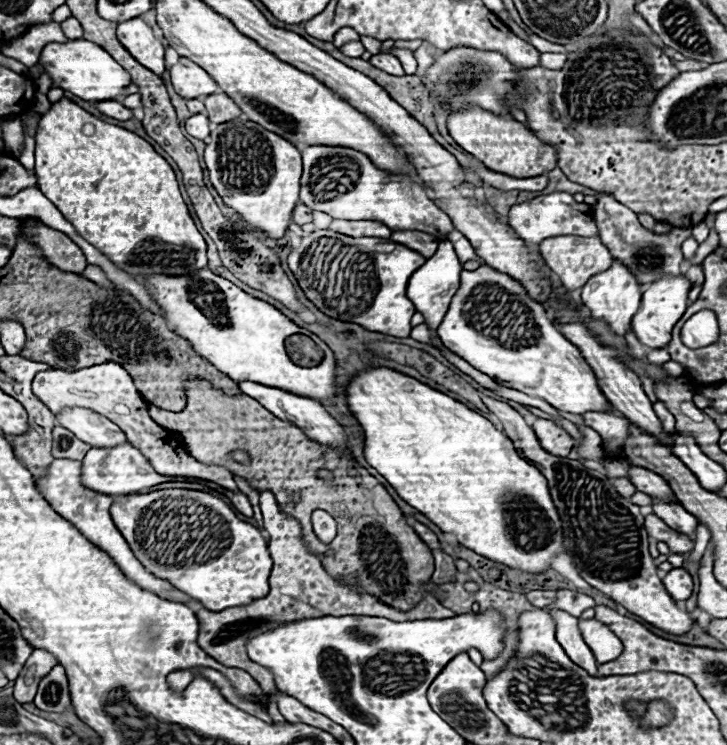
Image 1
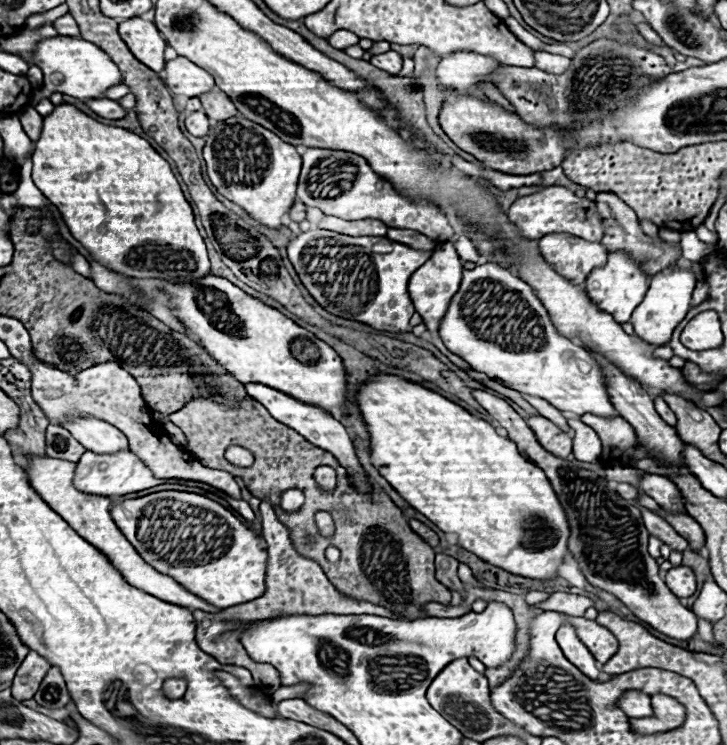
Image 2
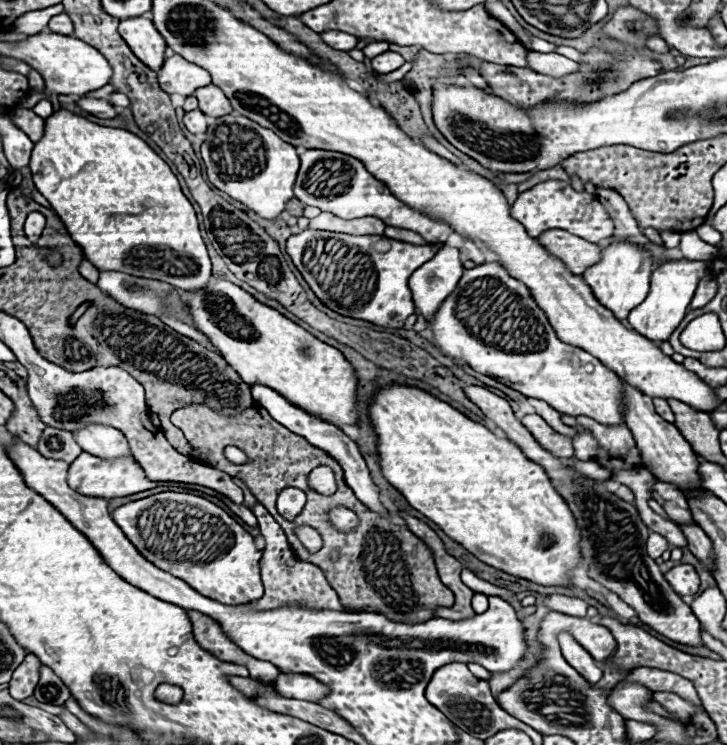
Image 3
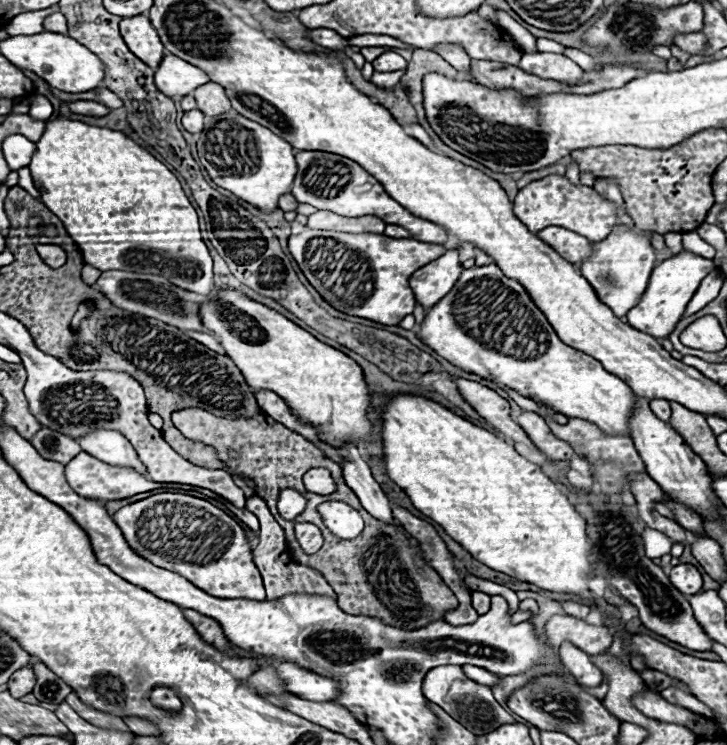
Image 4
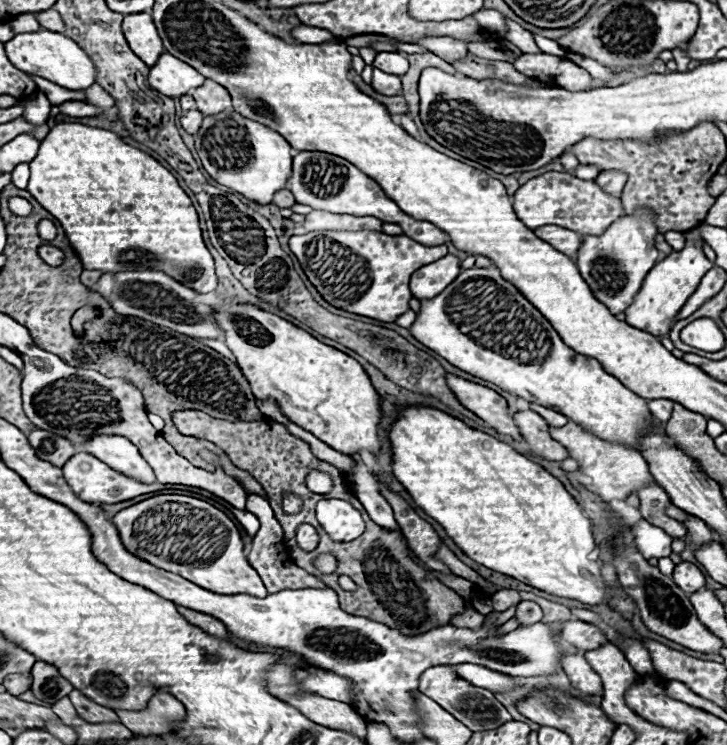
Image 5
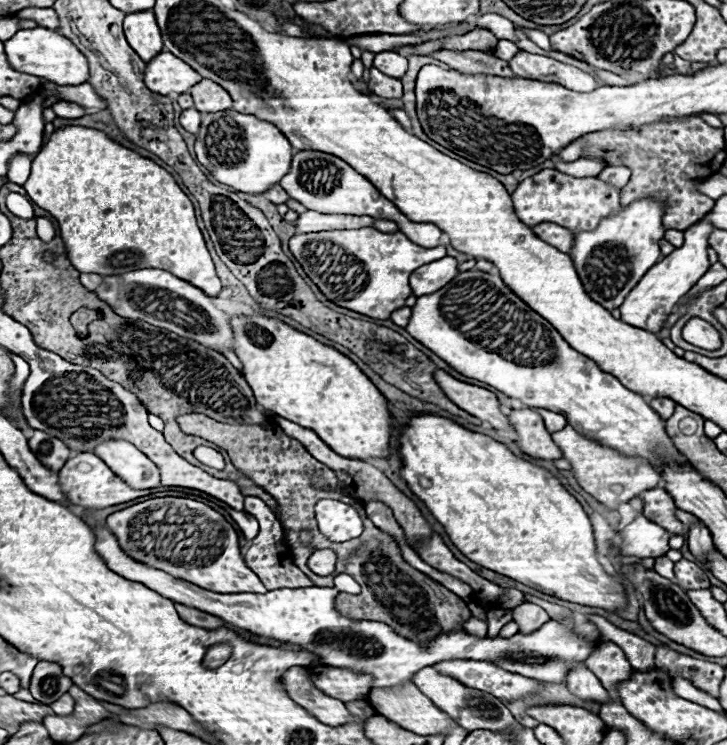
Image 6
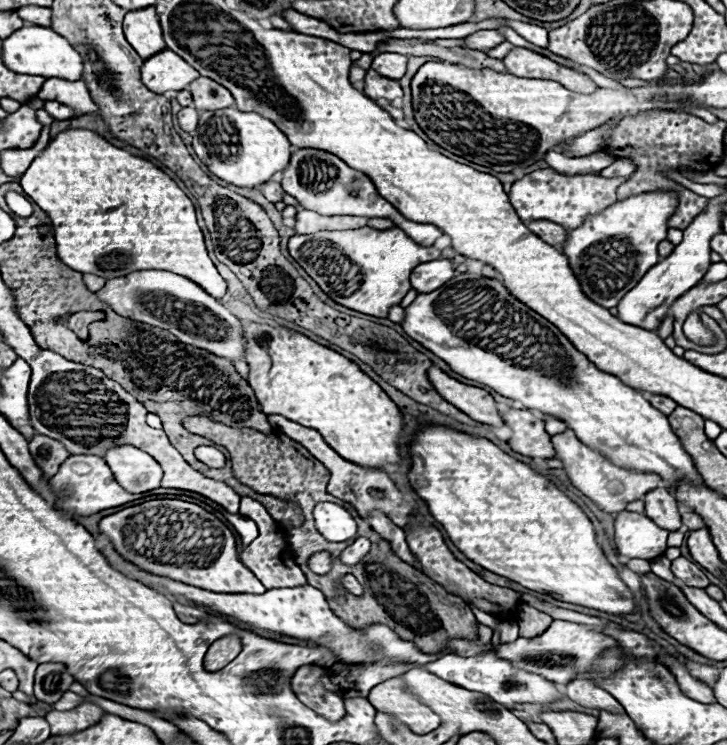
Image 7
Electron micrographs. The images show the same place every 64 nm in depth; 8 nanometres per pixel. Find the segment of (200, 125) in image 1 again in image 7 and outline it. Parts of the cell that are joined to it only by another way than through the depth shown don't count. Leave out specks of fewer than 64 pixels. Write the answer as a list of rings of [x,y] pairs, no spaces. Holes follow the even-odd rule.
[[[186,106],[178,112],[178,124],[184,132],[194,132],[194,128],[198,126],[198,112],[192,106]]]

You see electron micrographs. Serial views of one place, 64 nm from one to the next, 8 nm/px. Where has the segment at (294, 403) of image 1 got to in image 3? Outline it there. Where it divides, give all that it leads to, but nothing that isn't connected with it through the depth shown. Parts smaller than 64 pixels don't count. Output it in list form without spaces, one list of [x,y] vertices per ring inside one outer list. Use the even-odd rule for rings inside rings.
[[[252,386],[252,398],[254,398],[262,408],[266,408],[268,414],[270,414],[276,422],[280,422],[282,426],[286,426],[286,428],[292,430],[294,434],[304,436],[312,446],[322,448],[324,452],[328,452],[330,456],[334,456],[334,458],[338,460],[338,464],[344,468],[344,480],[346,480],[346,484],[354,490],[354,494],[358,496],[358,500],[362,500],[362,504],[366,504],[366,508],[370,508],[372,512],[378,512],[378,514],[382,514],[382,516],[386,514],[386,508],[384,508],[382,502],[380,502],[380,490],[378,490],[378,486],[372,482],[370,470],[368,470],[368,466],[366,466],[362,454],[358,452],[358,446],[356,446],[340,428],[336,428],[334,424],[328,424],[328,422],[324,422],[324,420],[320,420],[320,418],[310,416],[308,412],[304,412],[304,410],[300,410],[298,406],[290,404],[284,396],[280,396],[280,394],[274,392],[272,388],[266,388],[266,386]]]

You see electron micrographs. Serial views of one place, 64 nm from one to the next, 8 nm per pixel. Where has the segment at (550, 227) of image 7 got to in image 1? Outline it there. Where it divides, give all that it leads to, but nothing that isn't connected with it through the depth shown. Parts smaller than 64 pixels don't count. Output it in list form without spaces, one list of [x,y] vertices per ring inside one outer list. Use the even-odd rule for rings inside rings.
[[[554,236],[554,238],[546,238],[540,244],[540,254],[542,254],[546,266],[554,274],[558,274],[558,278],[562,280],[562,284],[568,290],[582,288],[582,284],[586,284],[586,280],[590,280],[590,276],[610,268],[610,264],[612,264],[612,256],[610,256],[608,248],[600,242],[600,238],[582,238],[582,236]]]

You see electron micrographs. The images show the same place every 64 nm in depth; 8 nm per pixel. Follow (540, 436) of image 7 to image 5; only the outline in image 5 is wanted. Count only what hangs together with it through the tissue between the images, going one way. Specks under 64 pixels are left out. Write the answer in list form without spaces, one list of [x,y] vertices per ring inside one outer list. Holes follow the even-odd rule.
[[[522,410],[514,414],[514,422],[524,438],[524,442],[530,446],[530,452],[546,458],[546,460],[564,460],[568,458],[568,452],[562,444],[550,438],[548,424],[540,414],[534,410]]]

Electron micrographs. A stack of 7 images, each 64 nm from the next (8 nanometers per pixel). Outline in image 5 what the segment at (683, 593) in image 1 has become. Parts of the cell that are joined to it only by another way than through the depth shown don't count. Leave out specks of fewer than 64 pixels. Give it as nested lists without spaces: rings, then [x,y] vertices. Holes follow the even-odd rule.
[[[680,562],[674,568],[674,582],[686,594],[692,594],[692,592],[702,590],[706,586],[706,576],[704,576],[704,572],[696,564],[692,564],[692,562]]]

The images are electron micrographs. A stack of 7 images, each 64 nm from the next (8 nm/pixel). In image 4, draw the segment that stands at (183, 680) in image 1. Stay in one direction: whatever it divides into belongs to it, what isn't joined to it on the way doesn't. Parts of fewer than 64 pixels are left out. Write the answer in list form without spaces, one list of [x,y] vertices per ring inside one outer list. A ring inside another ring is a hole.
[[[156,688],[152,692],[152,698],[150,702],[160,708],[160,710],[166,710],[166,712],[180,712],[180,700],[178,696],[170,690],[170,688]]]

